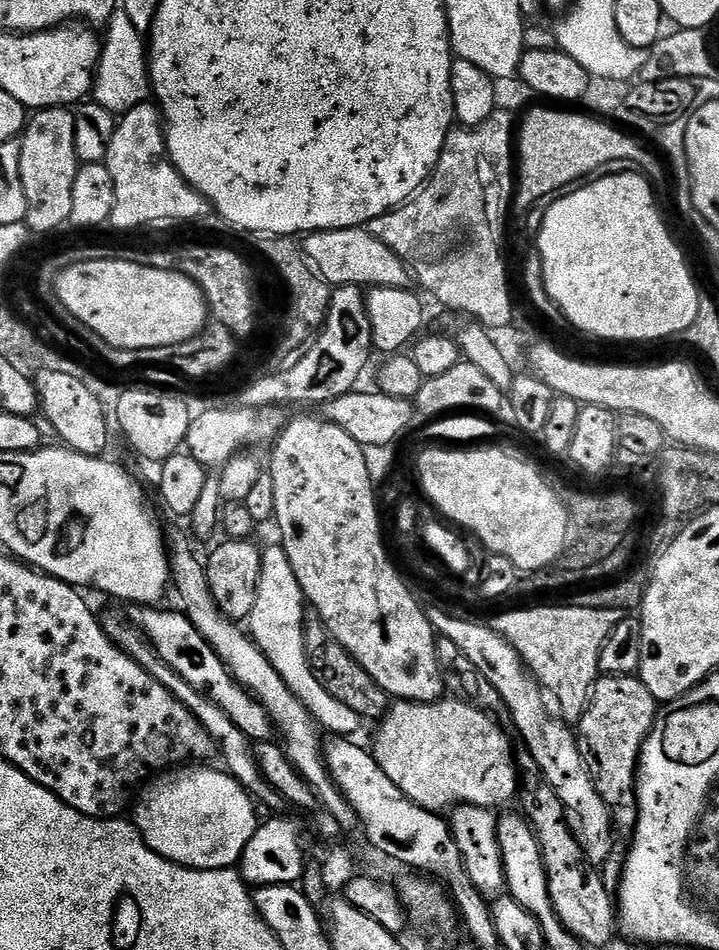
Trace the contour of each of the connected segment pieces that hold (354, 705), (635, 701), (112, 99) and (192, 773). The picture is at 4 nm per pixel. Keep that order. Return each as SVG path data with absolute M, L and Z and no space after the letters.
M319 618L305 619L304 645L306 662L310 662L314 678L318 678L318 682L322 682L325 690L334 694L334 698L338 698L342 706L350 706L350 710L360 715L364 722L376 722L383 717L390 707L390 697L384 693L382 686L378 686L378 682L374 682L374 678L370 678L370 674L366 674L366 670L362 670L362 666L358 666L355 658L332 637L330 630L326 630Z
M601 675L592 685L592 695L589 696L586 710L578 721L578 743L584 765L592 776L596 793L612 812L613 825L619 831L621 828L625 834L631 834L636 830L636 770L640 762L640 751L652 732L657 711L658 701L654 694L650 694L650 690L646 690L644 683L635 675Z
M122 10L113 12L106 22L106 28L108 28L108 33L103 33L102 36L100 60L96 63L96 79L92 82L90 96L95 103L101 104L103 108L110 110L113 114L123 114L145 103L151 92L153 95L154 80L150 75L150 52L146 47L145 37L134 26L134 22L130 22L130 18L126 18L126 14Z
M177 766L165 770L147 785L148 796L137 795L134 800L134 823L146 846L150 846L154 854L170 862L180 864L184 868L197 868L199 872L212 872L216 868L239 865L244 847L248 845L250 838L254 838L258 827L257 805L244 791L244 787L227 771L215 772L208 767L212 766Z

